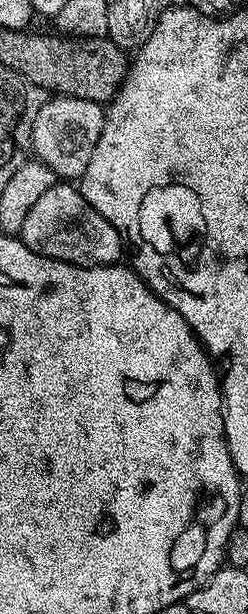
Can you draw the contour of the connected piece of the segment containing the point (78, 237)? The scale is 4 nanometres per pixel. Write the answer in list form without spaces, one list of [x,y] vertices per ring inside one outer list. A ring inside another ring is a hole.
[[[56,184],[49,188],[49,192],[44,192],[37,204],[29,208],[29,216],[25,216],[25,224],[18,237],[22,238],[24,244],[33,252],[62,262],[72,262],[75,266],[110,266],[118,263],[122,259],[119,257],[122,254],[124,257],[125,254],[125,243],[117,228],[113,228],[113,224],[109,224],[109,220],[105,220],[105,216],[101,216],[101,212],[97,212],[97,208],[93,208],[93,204],[85,200],[83,193],[71,184]]]

